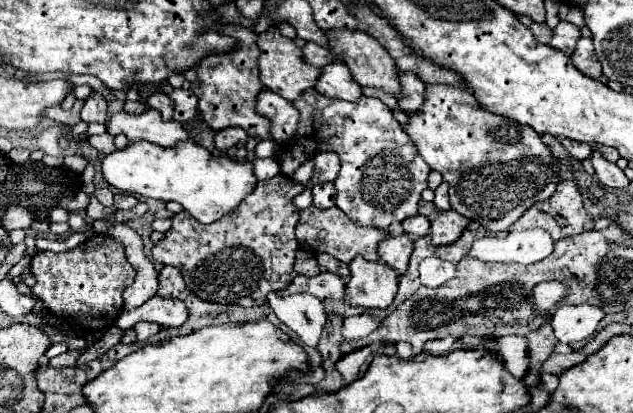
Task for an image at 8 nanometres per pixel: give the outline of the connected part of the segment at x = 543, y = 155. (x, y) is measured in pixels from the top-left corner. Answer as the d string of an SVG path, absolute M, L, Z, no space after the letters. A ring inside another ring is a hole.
M426 84L426 102L418 110L418 116L408 120L404 130L414 140L418 154L424 158L430 170L440 172L442 178L450 184L452 208L468 220L480 222L492 232L508 230L532 204L548 200L560 180L552 152L540 142L540 134L536 130L484 110L478 100L472 98L472 94L464 88Z

